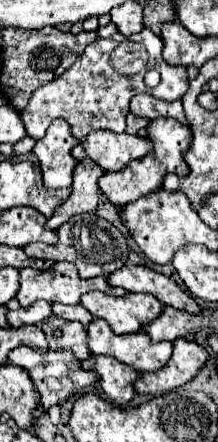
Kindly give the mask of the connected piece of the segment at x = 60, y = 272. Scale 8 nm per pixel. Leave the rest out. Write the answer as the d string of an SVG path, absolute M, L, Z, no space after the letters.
M56 262L50 270L34 270L22 268L20 270L20 288L16 300L22 308L32 306L36 300L46 302L62 302L62 304L78 304L80 296L90 290L108 290L108 284L94 284L94 280L82 280L78 270L70 262Z

